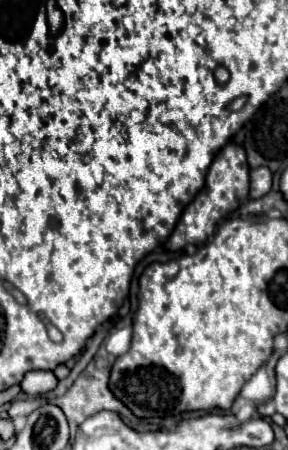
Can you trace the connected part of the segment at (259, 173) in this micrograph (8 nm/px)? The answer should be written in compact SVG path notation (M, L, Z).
M258 167L250 171L250 199L260 199L272 187L272 173L268 167Z

